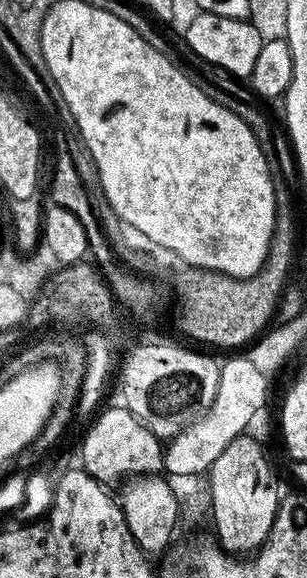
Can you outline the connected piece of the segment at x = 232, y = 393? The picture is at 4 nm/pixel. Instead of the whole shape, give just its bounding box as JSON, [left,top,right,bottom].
[164,356,268,477]

